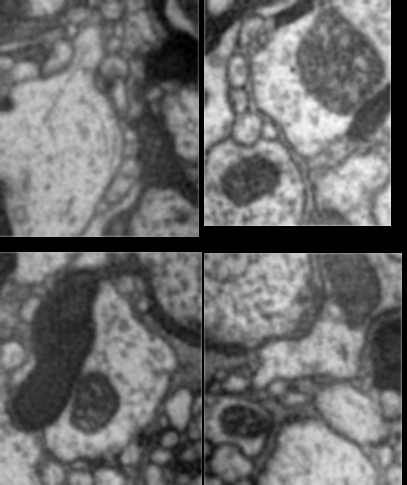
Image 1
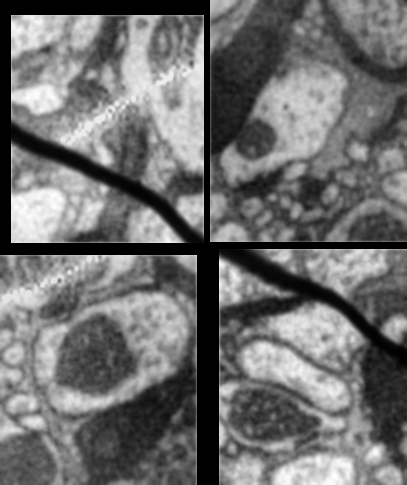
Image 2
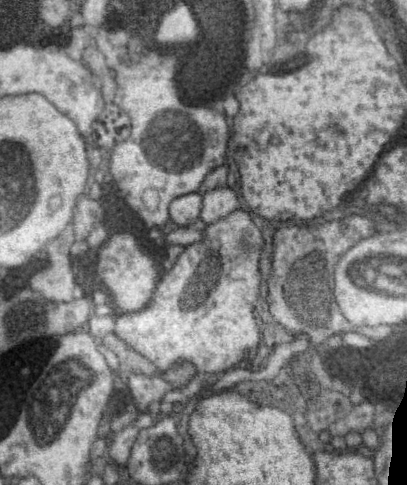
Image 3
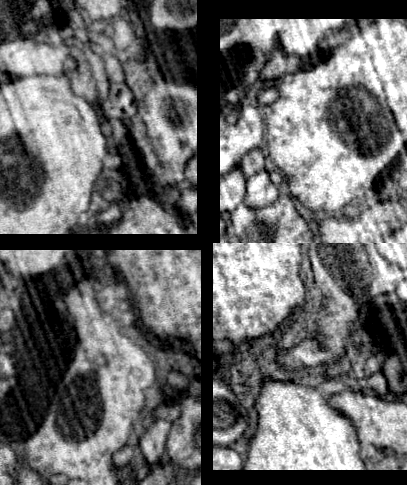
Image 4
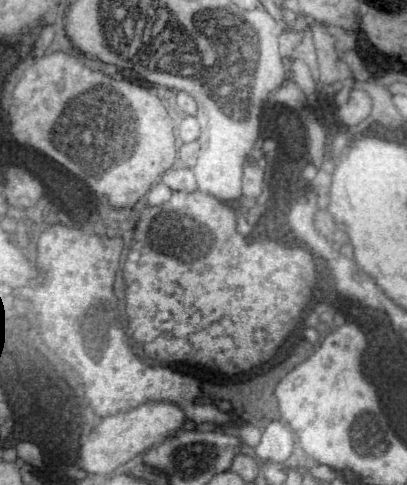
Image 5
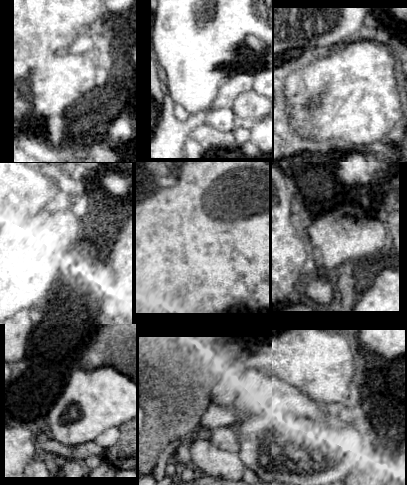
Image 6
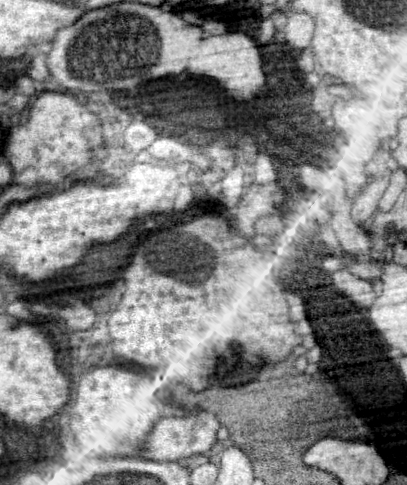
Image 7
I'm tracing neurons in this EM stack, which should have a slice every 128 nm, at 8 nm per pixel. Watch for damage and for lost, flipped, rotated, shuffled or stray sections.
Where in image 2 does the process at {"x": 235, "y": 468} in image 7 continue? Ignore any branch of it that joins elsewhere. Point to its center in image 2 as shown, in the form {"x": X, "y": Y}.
{"x": 402, "y": 186}

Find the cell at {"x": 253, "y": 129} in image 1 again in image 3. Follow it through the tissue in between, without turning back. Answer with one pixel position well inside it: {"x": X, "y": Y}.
{"x": 220, "y": 203}

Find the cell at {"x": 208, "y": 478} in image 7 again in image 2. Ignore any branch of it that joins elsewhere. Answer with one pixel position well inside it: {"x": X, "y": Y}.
{"x": 392, "y": 158}

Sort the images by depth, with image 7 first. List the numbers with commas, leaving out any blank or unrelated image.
7, 6, 2, 5, 1, 4, 3

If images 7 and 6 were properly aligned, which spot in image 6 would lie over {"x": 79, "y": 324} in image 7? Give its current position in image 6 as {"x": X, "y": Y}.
{"x": 330, "y": 257}

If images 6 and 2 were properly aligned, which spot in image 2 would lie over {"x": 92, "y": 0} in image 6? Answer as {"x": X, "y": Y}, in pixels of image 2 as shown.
{"x": 60, "y": 25}

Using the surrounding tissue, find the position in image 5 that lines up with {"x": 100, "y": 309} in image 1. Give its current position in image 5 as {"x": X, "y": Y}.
{"x": 353, "y": 339}

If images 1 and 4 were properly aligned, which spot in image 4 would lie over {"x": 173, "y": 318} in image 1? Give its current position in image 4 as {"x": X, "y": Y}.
{"x": 153, "y": 331}

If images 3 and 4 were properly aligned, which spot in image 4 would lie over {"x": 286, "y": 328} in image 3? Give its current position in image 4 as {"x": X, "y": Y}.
{"x": 325, "y": 283}

